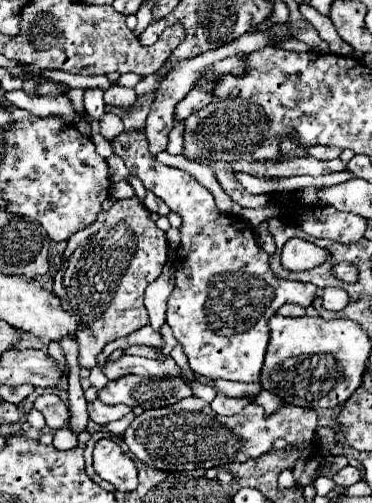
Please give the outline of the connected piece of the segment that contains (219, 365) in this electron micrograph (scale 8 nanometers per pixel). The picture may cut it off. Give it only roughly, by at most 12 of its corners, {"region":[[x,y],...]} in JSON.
{"region":[[144,131],[114,153],[182,217],[166,323],[192,371],[258,381],[268,319],[318,287],[278,279]]}

